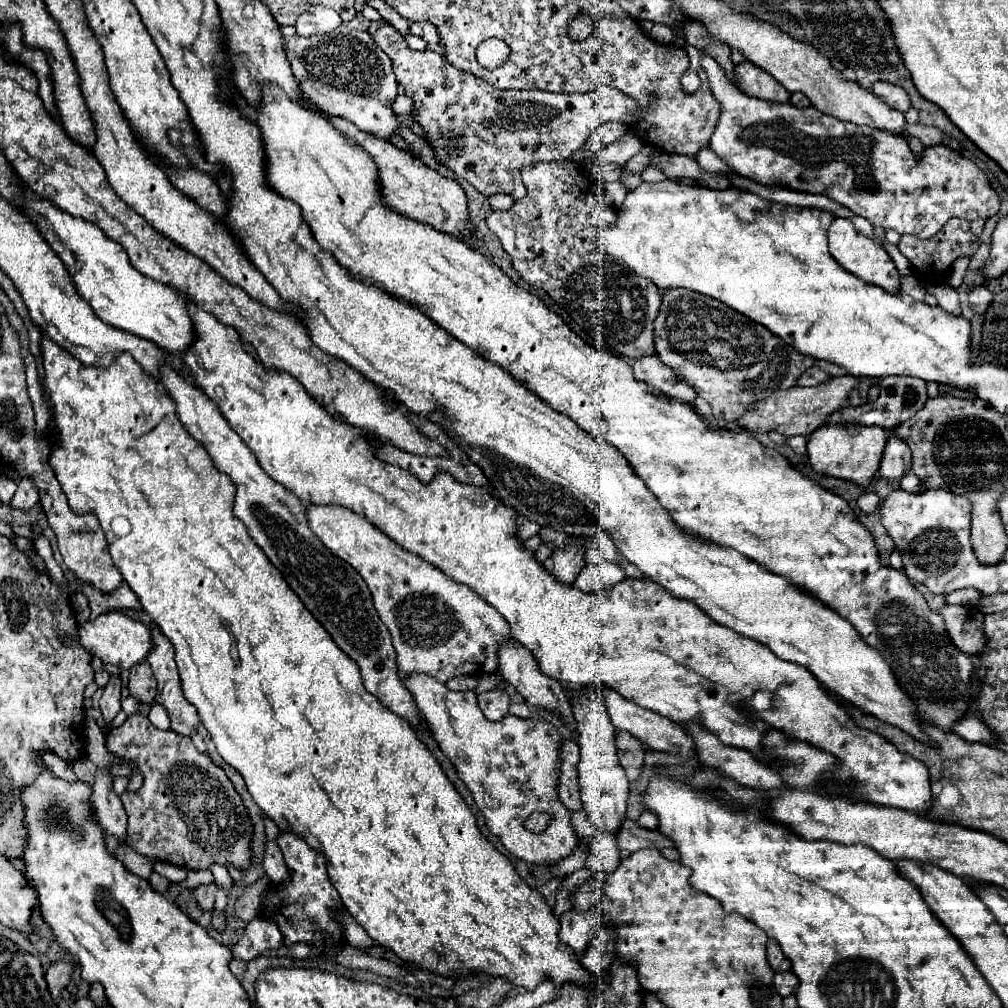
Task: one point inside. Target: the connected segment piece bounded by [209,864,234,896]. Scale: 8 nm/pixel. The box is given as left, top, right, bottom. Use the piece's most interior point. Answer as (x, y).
(222, 877)

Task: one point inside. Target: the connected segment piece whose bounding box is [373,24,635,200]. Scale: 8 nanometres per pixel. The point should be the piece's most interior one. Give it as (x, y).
(485, 135)

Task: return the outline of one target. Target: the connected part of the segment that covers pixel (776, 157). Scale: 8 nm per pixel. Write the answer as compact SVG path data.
M687 42L685 50L689 54L691 68L697 70L697 66L701 66L707 72L711 80L711 90L715 90L715 98L721 104L721 116L711 136L709 148L737 174L765 186L783 186L797 192L829 196L841 206L847 206L853 214L867 218L873 226L893 228L899 234L911 234L921 240L935 236L949 218L977 220L989 218L999 210L999 196L989 186L987 176L959 152L953 152L945 146L931 146L925 148L921 160L915 160L903 136L871 130L867 126L855 126L851 122L839 122L813 106L797 108L793 104L775 104L751 98L723 76L723 68L711 56L703 54Z

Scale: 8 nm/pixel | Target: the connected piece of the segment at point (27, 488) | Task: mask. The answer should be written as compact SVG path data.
M27 476L23 480L19 480L19 488L11 500L11 508L15 510L29 510L39 502L39 490L33 484L33 480Z

